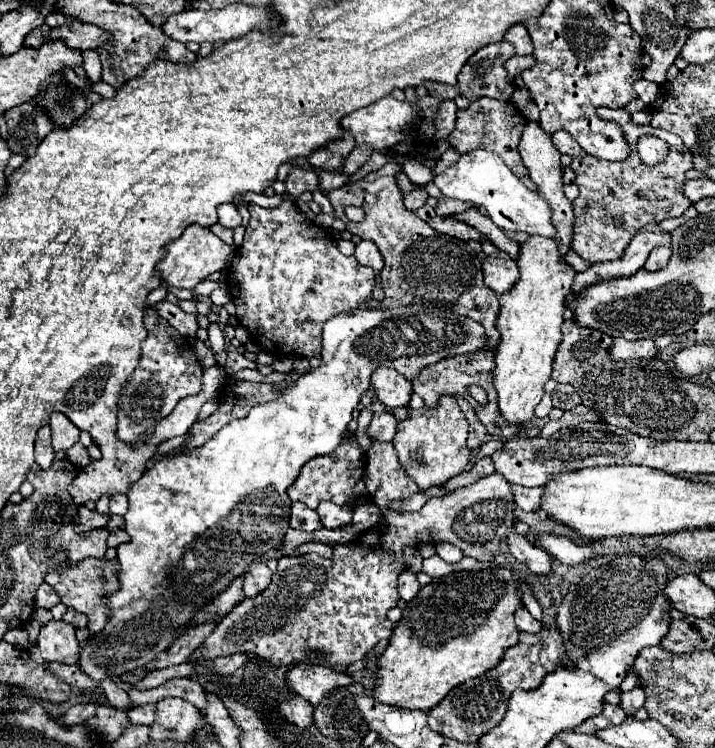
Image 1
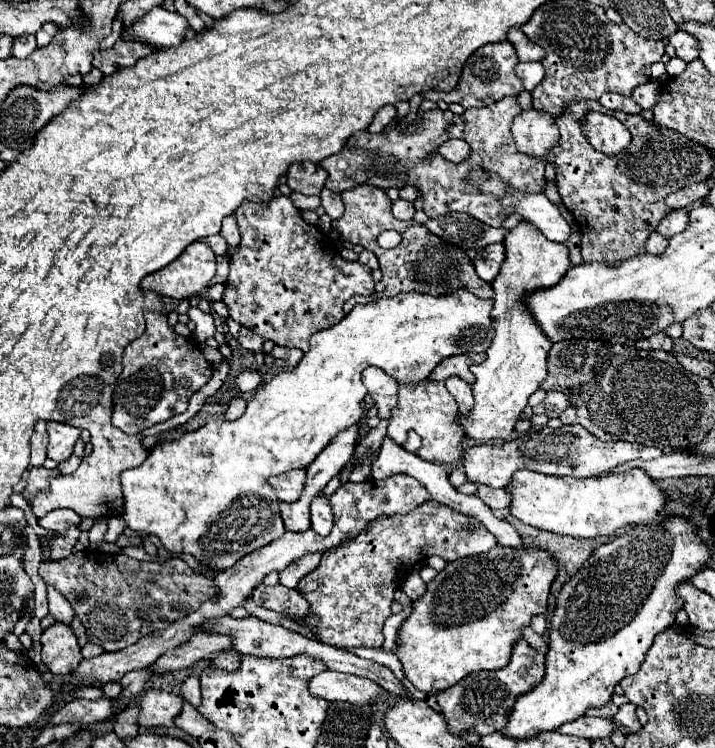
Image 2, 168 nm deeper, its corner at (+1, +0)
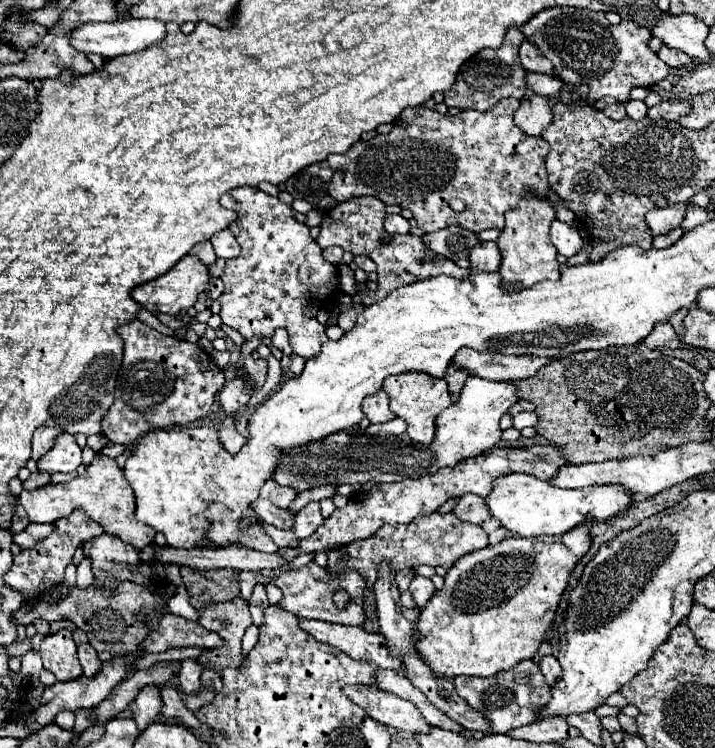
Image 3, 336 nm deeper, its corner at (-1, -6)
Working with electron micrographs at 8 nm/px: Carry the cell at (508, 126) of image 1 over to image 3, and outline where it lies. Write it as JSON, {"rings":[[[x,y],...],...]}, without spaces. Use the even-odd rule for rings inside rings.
{"rings":[[[503,99],[491,111],[475,111],[467,109],[459,115],[441,115],[435,109],[427,107],[411,107],[401,113],[401,117],[393,123],[393,129],[387,135],[375,135],[371,141],[357,141],[353,147],[343,153],[331,153],[327,157],[335,175],[329,183],[329,195],[335,201],[347,201],[359,195],[373,195],[381,199],[385,205],[399,205],[401,209],[409,209],[417,221],[417,227],[425,233],[433,233],[445,229],[449,225],[459,225],[467,231],[483,231],[483,229],[501,229],[503,215],[507,209],[515,207],[527,189],[533,189],[541,199],[547,197],[549,183],[545,171],[545,157],[549,153],[549,143],[545,139],[535,139],[523,135],[513,123],[513,113],[517,111],[517,99]],[[459,197],[465,203],[463,211],[453,211],[449,207],[449,199]]]}

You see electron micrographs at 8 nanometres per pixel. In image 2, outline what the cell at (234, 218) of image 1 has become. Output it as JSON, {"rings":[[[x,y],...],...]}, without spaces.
{"rings":[[[229,215],[223,219],[223,227],[221,227],[221,235],[227,239],[227,245],[229,247],[235,247],[239,245],[239,229],[237,229],[237,221],[235,221],[235,215]]]}

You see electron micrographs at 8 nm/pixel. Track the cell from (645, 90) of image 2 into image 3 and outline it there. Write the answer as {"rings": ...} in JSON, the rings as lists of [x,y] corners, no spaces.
{"rings":[[[627,101],[625,103],[625,109],[627,109],[627,115],[631,119],[643,119],[647,115],[647,105],[643,101]]]}

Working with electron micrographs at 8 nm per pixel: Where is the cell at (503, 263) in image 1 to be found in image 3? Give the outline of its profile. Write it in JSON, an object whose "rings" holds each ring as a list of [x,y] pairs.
{"rings":[[[479,241],[471,251],[469,251],[469,261],[473,271],[485,271],[493,273],[499,271],[501,265],[501,253],[495,241]]]}

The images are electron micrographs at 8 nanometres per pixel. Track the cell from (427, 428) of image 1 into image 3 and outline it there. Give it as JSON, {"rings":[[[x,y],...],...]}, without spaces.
{"rings":[[[407,373],[407,375],[391,375],[383,381],[383,391],[391,399],[391,411],[407,421],[407,433],[411,441],[429,445],[435,435],[435,417],[449,407],[453,401],[447,391],[445,379],[431,379],[431,375],[419,375],[419,373]]]}

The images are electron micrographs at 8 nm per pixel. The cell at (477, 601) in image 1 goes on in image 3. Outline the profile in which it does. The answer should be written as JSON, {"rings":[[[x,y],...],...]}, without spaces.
{"rings":[[[587,519],[583,527],[575,527],[575,531],[567,531],[567,535],[561,537],[523,539],[519,535],[511,535],[497,545],[487,545],[485,549],[467,553],[457,559],[445,575],[445,587],[437,591],[433,599],[421,609],[417,625],[417,651],[431,667],[431,671],[447,679],[457,675],[491,677],[497,671],[511,669],[523,659],[531,659],[537,653],[541,641],[547,637],[547,629],[555,619],[557,605],[569,585],[575,563],[591,547],[591,527],[593,523]]]}

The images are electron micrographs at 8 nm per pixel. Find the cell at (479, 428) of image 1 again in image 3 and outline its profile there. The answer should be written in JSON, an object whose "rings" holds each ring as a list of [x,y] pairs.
{"rings":[[[449,367],[449,371],[447,371],[447,375],[445,375],[445,381],[449,383],[449,393],[451,393],[451,399],[453,401],[457,401],[459,399],[459,393],[461,393],[461,387],[463,387],[463,383],[467,381],[467,377],[469,377],[469,371],[467,369],[463,369],[463,367]]]}

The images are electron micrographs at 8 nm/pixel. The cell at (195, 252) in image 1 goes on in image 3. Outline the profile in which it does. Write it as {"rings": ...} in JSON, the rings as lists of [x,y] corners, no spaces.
{"rings":[[[185,255],[171,271],[167,271],[165,275],[153,279],[153,281],[147,281],[139,287],[135,287],[131,291],[131,297],[141,305],[145,307],[147,311],[151,311],[153,315],[159,315],[159,313],[167,313],[167,315],[177,315],[181,311],[187,311],[189,307],[193,307],[197,303],[197,295],[201,291],[205,291],[209,283],[209,269],[193,255]]]}

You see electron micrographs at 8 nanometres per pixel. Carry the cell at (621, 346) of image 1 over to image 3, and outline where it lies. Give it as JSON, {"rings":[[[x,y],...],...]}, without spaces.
{"rings":[[[659,323],[659,327],[655,327],[655,331],[651,331],[651,335],[647,335],[647,339],[643,339],[643,343],[649,349],[659,349],[659,347],[677,349],[677,347],[681,347],[679,335],[675,333],[671,323]]]}

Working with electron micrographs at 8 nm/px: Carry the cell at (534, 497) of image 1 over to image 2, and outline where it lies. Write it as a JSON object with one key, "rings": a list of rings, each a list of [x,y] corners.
{"rings":[[[479,485],[475,495],[481,497],[481,501],[485,505],[489,505],[491,509],[509,509],[509,505],[511,505],[511,493],[507,487],[489,489],[489,485]]]}

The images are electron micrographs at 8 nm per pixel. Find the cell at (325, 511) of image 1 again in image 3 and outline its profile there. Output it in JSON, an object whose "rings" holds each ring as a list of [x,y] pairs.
{"rings":[[[309,503],[299,513],[295,513],[291,531],[299,539],[305,539],[305,537],[313,535],[317,531],[317,527],[321,527],[321,523],[323,523],[323,515],[319,511],[319,503]]]}

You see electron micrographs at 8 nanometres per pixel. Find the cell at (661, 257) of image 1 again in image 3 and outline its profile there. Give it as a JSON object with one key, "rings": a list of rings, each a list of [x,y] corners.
{"rings":[[[677,227],[675,231],[669,231],[669,233],[665,233],[665,235],[655,237],[655,239],[653,239],[653,247],[657,247],[657,249],[671,247],[675,241],[679,241],[679,237],[681,237],[681,235],[683,235],[683,229],[681,229],[681,227]]]}

